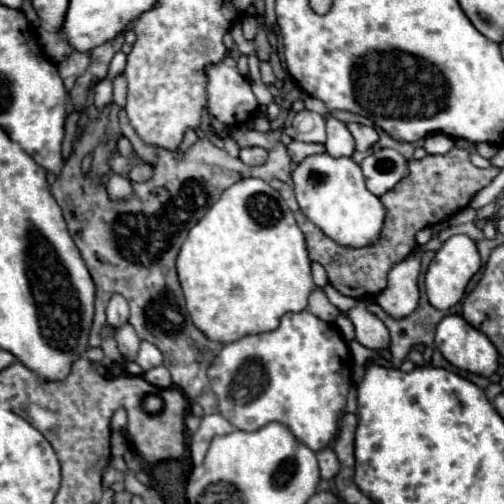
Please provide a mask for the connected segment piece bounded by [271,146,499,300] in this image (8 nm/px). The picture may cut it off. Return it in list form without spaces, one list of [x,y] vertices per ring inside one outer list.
[[[453,146],[447,154],[439,156],[425,156],[423,160],[411,160],[409,162],[409,176],[401,180],[393,190],[381,196],[381,202],[387,210],[381,234],[377,242],[365,246],[365,248],[347,248],[337,242],[333,242],[329,236],[325,236],[297,206],[293,188],[281,180],[273,180],[271,186],[285,198],[289,208],[295,214],[295,220],[299,228],[305,234],[307,250],[313,262],[319,262],[329,276],[329,282],[335,290],[339,290],[345,296],[351,296],[355,300],[377,296],[387,286],[387,272],[403,258],[407,258],[413,248],[417,246],[415,234],[427,226],[435,226],[437,222],[445,222],[453,218],[457,212],[467,208],[469,200],[485,188],[495,176],[499,174],[499,168],[477,168],[471,164],[471,150]]]

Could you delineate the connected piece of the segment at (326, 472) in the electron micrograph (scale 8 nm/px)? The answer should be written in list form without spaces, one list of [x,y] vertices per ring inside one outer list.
[[[323,448],[323,450],[319,450],[317,452],[317,460],[319,460],[319,470],[321,470],[321,478],[333,478],[337,472],[339,472],[339,468],[341,468],[341,464],[339,464],[339,460],[337,460],[337,454],[331,450],[331,448]]]

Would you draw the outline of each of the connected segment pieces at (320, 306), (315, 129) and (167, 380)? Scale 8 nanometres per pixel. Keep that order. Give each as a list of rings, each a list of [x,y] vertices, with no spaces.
[[[315,288],[315,290],[311,292],[311,296],[309,296],[309,310],[311,310],[315,316],[319,316],[321,320],[329,322],[329,324],[333,324],[335,318],[341,314],[341,310],[329,302],[327,294],[325,294],[321,288]]]
[[[301,110],[293,118],[293,128],[297,132],[295,140],[301,142],[325,142],[325,118],[311,110]]]
[[[155,366],[153,370],[147,370],[147,372],[143,374],[143,378],[145,378],[149,384],[157,386],[157,388],[169,388],[169,386],[171,386],[171,374],[169,374],[169,370],[167,370],[165,366]]]

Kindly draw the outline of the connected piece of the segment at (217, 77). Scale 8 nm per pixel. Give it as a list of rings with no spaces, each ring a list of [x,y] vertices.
[[[231,56],[207,68],[207,94],[209,112],[227,126],[251,122],[259,106],[249,80],[239,74]]]

